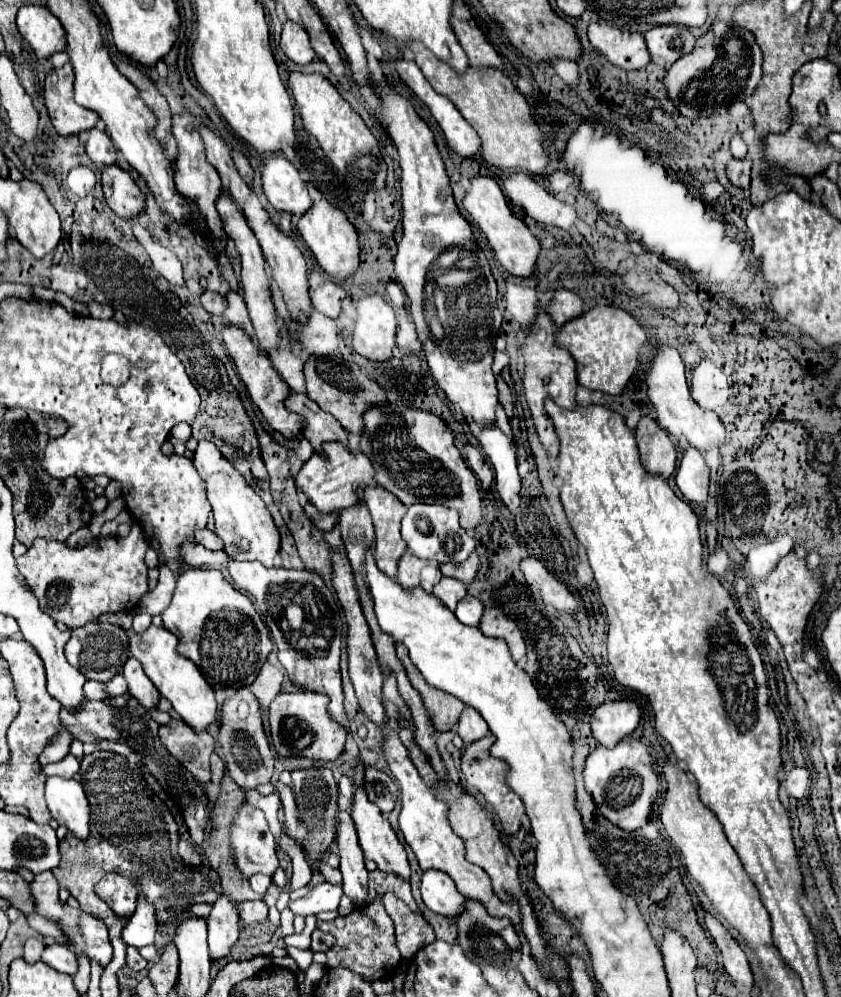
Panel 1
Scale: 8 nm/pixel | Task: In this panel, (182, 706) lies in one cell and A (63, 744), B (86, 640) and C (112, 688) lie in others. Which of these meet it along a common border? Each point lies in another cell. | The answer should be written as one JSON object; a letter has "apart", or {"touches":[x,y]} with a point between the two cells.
{"A":"apart","B":{"touches":[128,643]},"C":"apart"}

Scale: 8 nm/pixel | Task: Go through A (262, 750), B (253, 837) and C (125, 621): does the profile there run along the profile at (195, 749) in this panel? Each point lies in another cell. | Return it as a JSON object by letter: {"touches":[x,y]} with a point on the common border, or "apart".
{"A":{"touches":[215,742]},"B":"apart","C":"apart"}

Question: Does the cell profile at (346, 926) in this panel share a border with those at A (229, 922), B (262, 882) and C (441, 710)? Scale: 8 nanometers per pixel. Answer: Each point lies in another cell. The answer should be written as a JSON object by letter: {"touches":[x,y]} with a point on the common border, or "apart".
{"A":"apart","B":"apart","C":"apart"}

